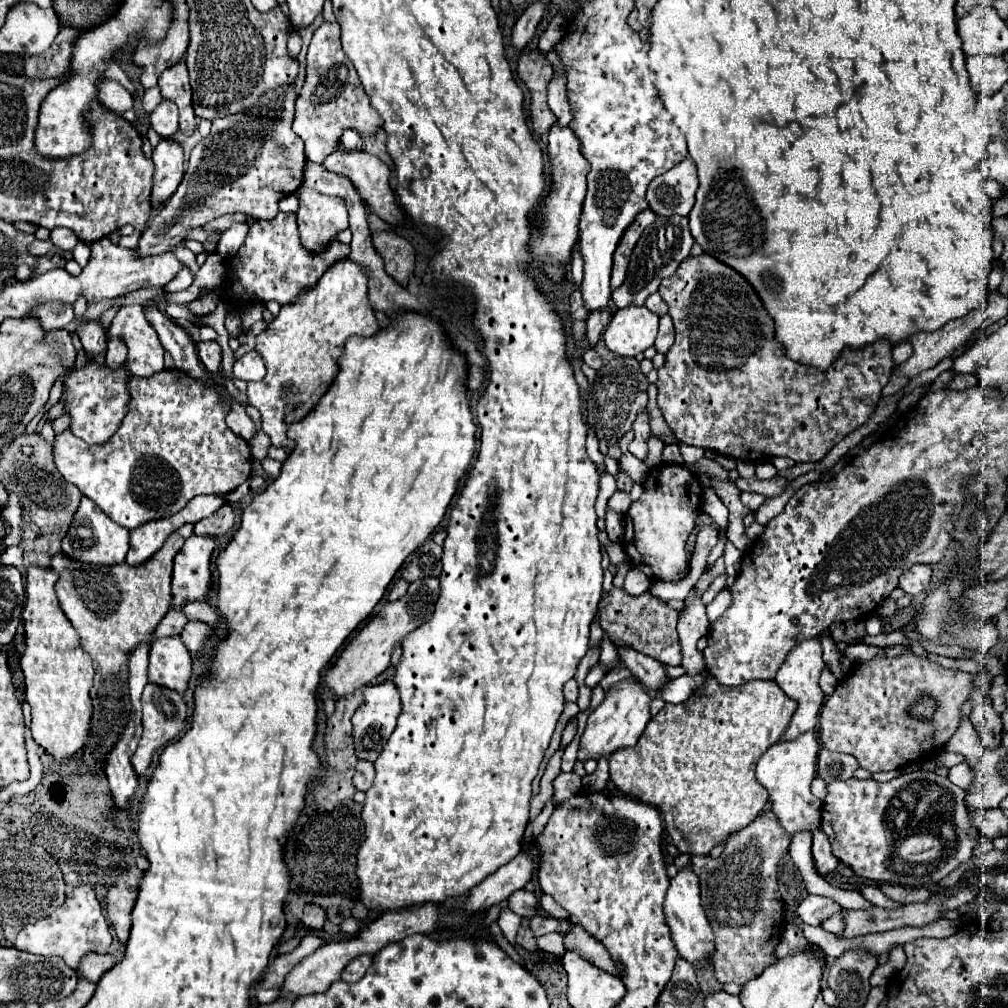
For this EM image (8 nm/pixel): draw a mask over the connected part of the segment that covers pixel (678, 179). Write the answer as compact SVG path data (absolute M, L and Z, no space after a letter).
M691 157L675 169L655 177L647 189L647 203L655 215L689 215L697 193L697 169Z

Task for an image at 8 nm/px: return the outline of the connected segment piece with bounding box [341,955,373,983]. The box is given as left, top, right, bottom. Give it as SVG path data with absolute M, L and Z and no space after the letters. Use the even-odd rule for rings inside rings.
M361 955L361 957L353 959L353 961L343 969L341 979L347 981L347 983L355 983L355 981L359 981L359 979L365 975L365 971L369 969L371 959L373 959L371 955Z

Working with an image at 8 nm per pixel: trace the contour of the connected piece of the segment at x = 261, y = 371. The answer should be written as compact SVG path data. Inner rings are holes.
M257 351L245 353L233 365L233 377L235 379L241 379L241 381L261 381L263 375L265 375L265 365L263 365L263 359L259 357Z

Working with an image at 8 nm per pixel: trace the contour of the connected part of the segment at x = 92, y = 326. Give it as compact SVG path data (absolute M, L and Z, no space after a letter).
M91 321L85 327L81 327L77 331L77 335L81 337L83 349L87 355L91 355L93 359L99 359L101 355L105 355L107 351L107 337L105 331L99 327L99 321Z

